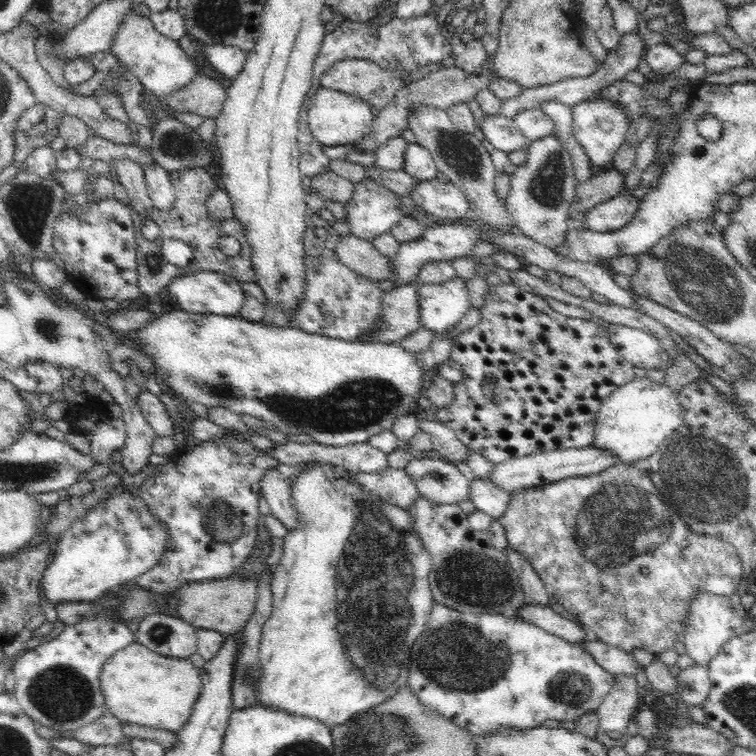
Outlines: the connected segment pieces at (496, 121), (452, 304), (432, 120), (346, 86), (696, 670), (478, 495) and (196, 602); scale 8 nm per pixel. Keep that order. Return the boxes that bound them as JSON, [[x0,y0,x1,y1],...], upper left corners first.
[[475,114,530,152],[418,277,470,334],[408,105,515,232],[320,58,404,110],[676,663,711,708],[468,478,510,519],[174,576,257,635]]

